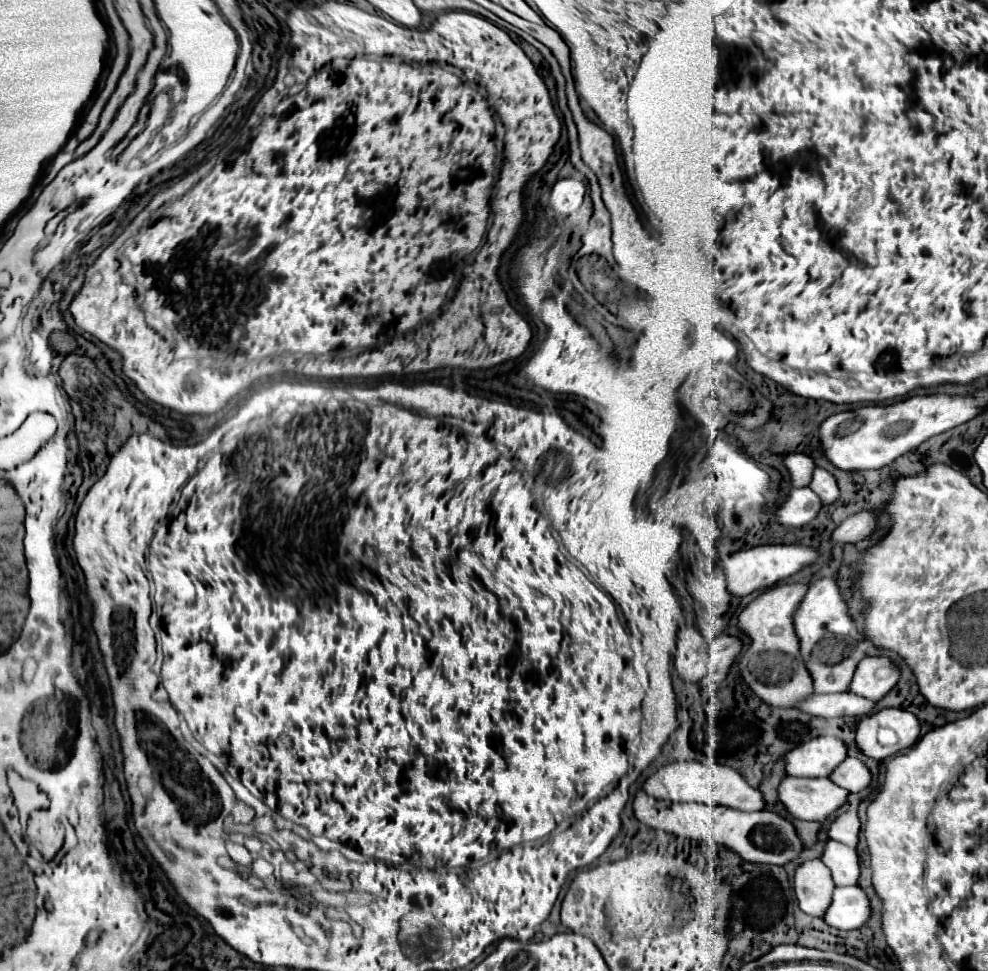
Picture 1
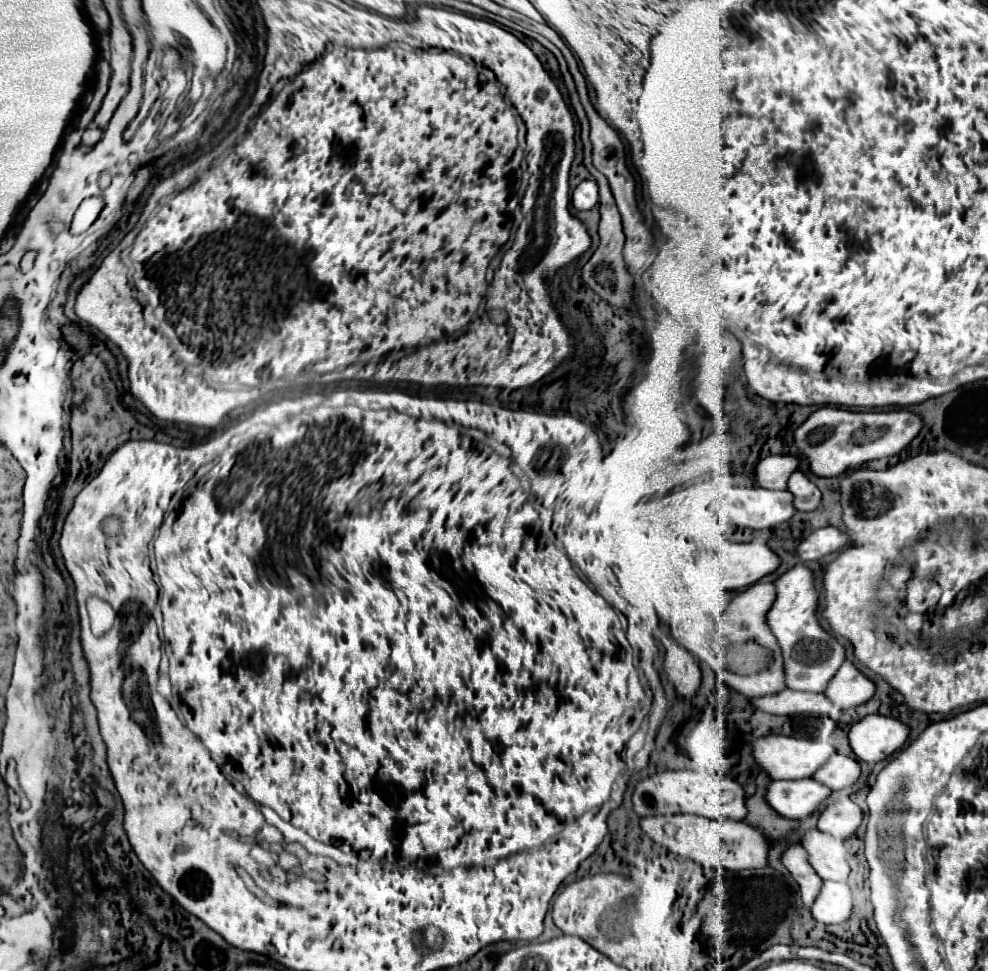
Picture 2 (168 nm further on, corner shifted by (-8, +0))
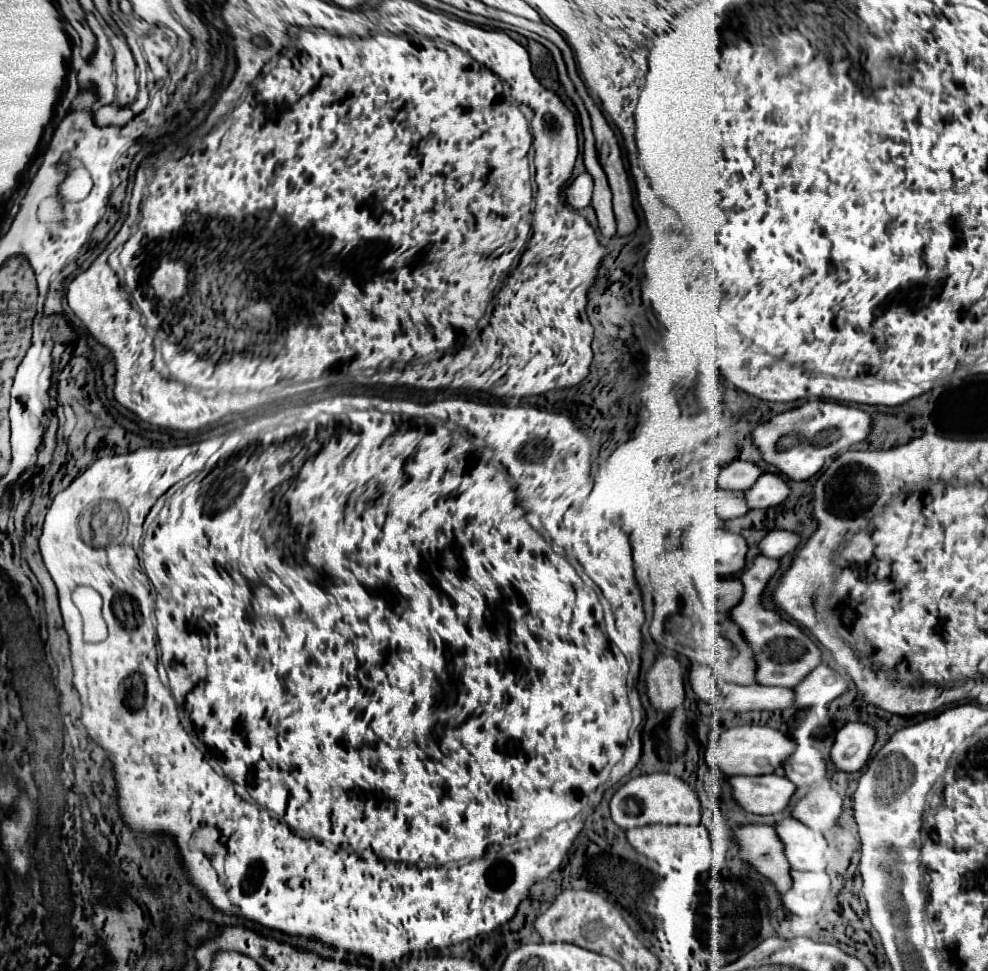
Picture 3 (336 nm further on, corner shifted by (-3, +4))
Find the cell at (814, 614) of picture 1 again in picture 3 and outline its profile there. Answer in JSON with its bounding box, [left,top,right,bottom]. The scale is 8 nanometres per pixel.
[731,557,821,687]

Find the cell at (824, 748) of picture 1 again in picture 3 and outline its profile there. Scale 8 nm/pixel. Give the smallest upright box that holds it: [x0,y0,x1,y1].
[705,725,795,777]

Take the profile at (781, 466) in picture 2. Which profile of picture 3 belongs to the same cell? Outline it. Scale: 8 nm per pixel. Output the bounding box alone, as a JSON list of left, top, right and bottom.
[717,461,763,489]

